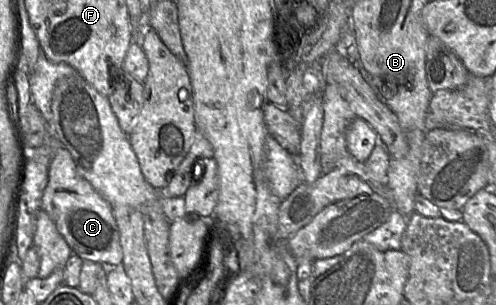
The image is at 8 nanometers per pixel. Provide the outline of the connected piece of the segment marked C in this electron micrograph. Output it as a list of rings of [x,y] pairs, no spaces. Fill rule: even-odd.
[[[64,147],[56,150],[50,162],[48,183],[41,199],[41,210],[48,213],[58,232],[82,261],[99,262],[105,266],[121,266],[123,250],[113,208],[77,173],[71,154]]]

